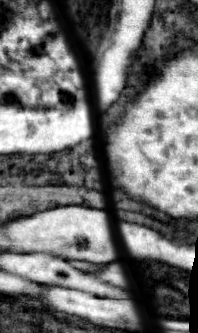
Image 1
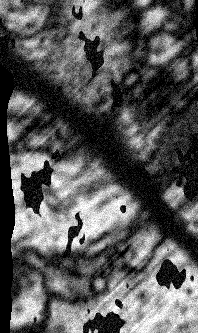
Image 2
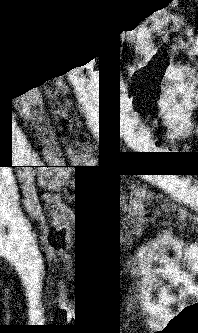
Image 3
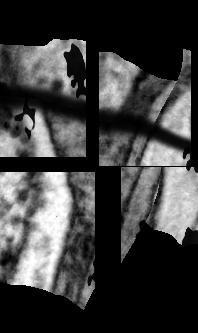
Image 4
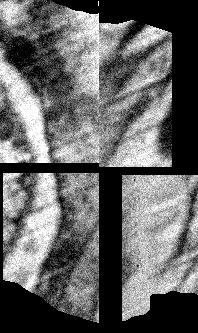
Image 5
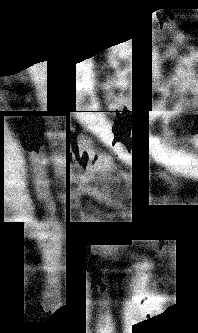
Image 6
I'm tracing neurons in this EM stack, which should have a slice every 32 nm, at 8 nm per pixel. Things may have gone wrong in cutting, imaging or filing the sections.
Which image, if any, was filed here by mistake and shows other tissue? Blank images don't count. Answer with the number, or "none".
2

